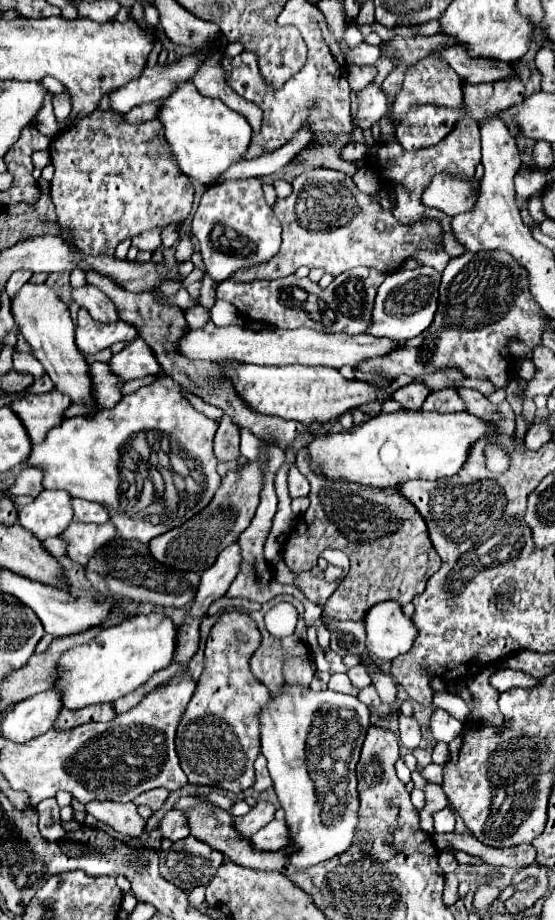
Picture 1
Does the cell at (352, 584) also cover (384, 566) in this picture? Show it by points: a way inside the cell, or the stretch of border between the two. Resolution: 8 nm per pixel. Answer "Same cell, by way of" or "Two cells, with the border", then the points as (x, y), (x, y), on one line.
Same cell, by way of (368, 578)

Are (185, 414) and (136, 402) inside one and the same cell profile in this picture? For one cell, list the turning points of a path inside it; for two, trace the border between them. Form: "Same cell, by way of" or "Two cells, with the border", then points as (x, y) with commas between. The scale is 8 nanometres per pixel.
Same cell, by way of (159, 412)

